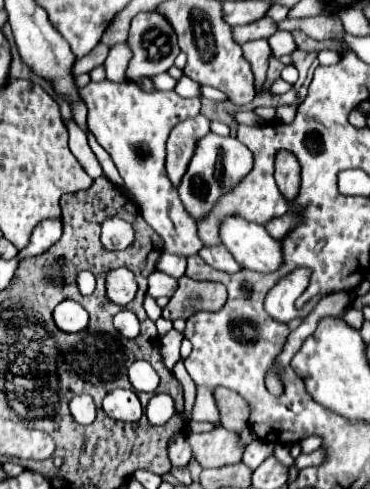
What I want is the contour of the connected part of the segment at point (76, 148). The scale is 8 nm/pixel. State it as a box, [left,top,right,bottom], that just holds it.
[65,120,101,178]

